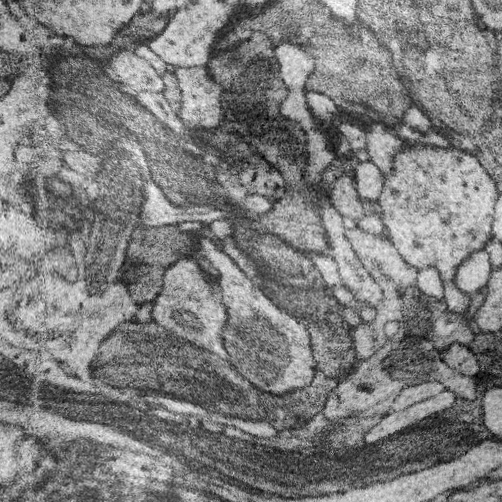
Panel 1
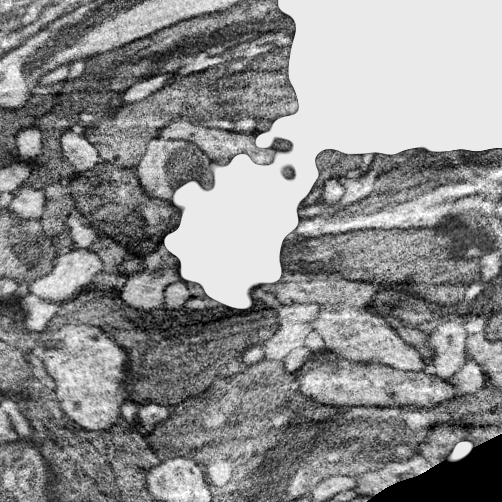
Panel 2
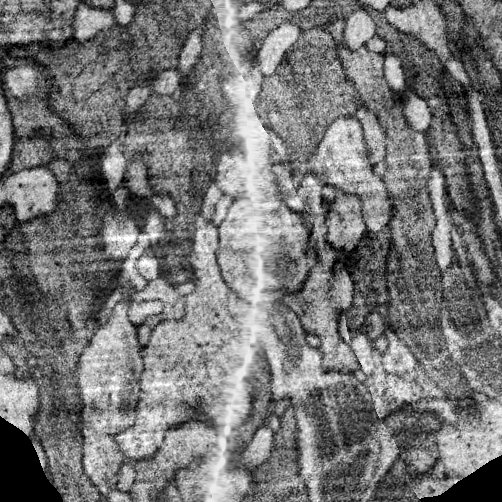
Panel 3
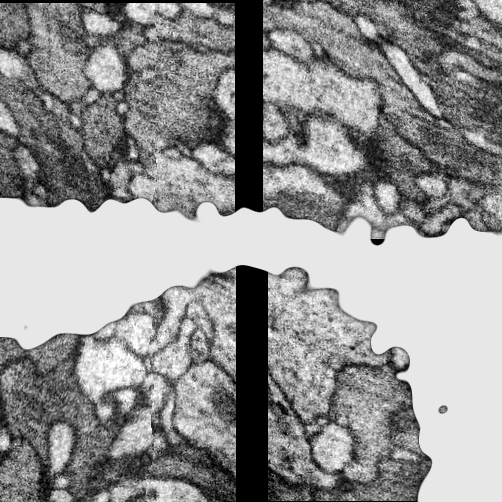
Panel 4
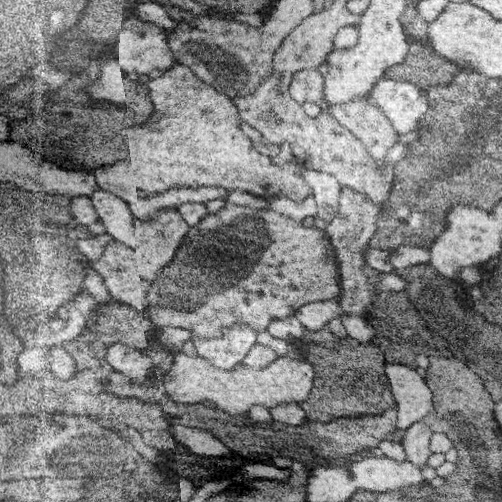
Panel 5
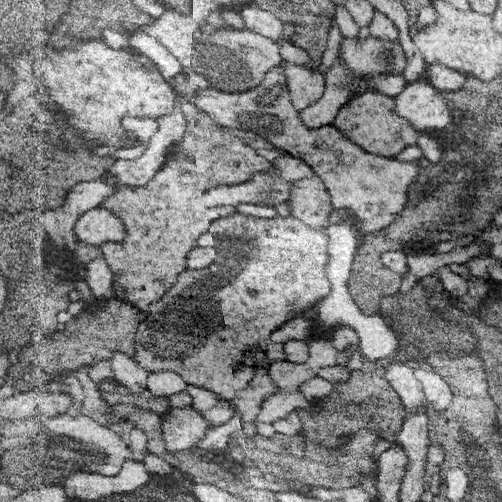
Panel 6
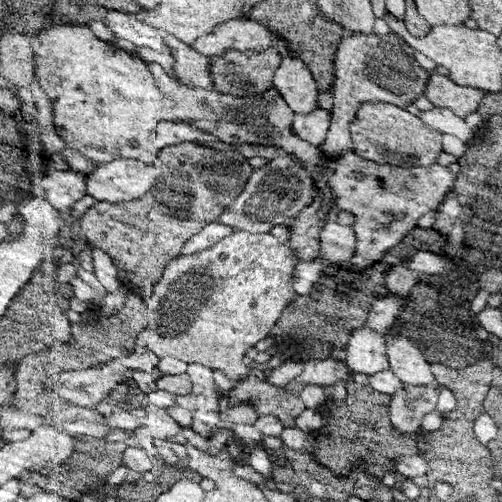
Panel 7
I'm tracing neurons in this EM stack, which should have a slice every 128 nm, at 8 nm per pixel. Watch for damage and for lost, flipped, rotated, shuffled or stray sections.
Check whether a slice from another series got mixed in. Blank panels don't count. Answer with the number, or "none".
none

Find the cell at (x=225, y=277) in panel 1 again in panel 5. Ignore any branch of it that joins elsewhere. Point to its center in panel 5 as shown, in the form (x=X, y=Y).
(x=191, y=382)

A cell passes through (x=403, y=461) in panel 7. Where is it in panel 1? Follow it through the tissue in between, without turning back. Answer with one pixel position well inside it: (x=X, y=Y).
(x=390, y=370)

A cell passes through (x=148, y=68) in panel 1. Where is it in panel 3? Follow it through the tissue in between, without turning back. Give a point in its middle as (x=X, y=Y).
(x=126, y=477)

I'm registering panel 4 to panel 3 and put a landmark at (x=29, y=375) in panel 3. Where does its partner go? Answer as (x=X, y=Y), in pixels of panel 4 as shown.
(x=157, y=486)

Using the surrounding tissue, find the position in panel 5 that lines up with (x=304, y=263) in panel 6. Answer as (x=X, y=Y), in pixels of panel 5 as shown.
(x=297, y=268)

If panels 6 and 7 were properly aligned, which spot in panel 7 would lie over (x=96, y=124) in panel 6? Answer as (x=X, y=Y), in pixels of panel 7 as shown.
(x=91, y=118)

